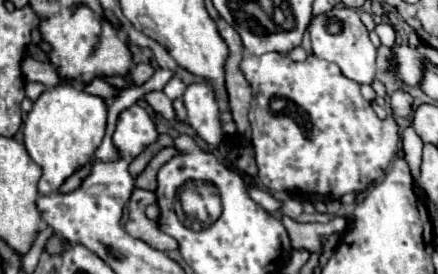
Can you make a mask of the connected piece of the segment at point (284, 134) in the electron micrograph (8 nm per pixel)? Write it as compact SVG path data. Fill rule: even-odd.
M246 52L240 68L250 82L256 100L252 116L252 146L258 164L258 178L268 190L322 194L338 200L348 192L364 190L372 182L382 180L400 148L398 124L392 118L380 120L370 102L362 98L360 84L342 76L334 62L312 54L304 62L294 62L288 54L280 52L268 52L262 56Z

